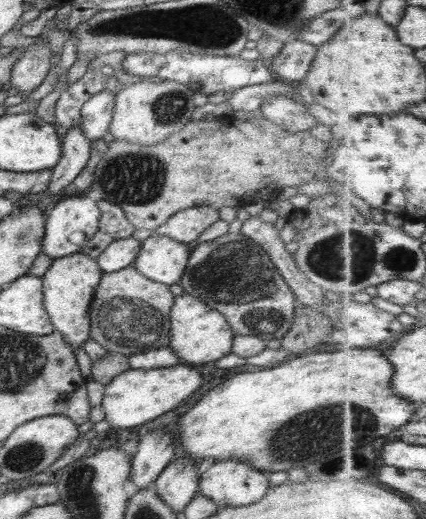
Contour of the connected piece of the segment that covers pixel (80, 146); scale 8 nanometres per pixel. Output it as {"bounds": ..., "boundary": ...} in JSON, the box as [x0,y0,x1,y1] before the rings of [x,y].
{"bounds":[49,125,90,195],"boundary":[[[79,125],[69,127],[60,143],[59,160],[50,168],[49,194],[59,195],[86,165],[90,155],[90,140]]]}

